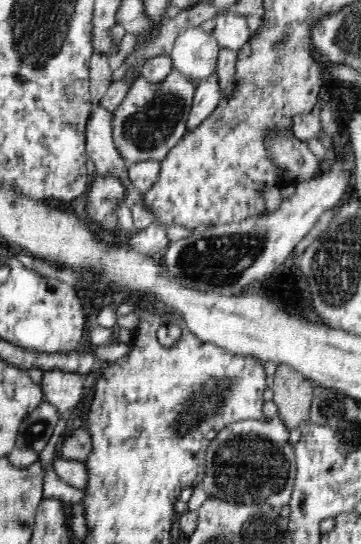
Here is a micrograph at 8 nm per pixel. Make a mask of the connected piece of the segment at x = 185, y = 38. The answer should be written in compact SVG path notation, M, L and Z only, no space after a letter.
M196 26L180 31L169 56L173 69L198 86L217 71L220 52L217 39Z

